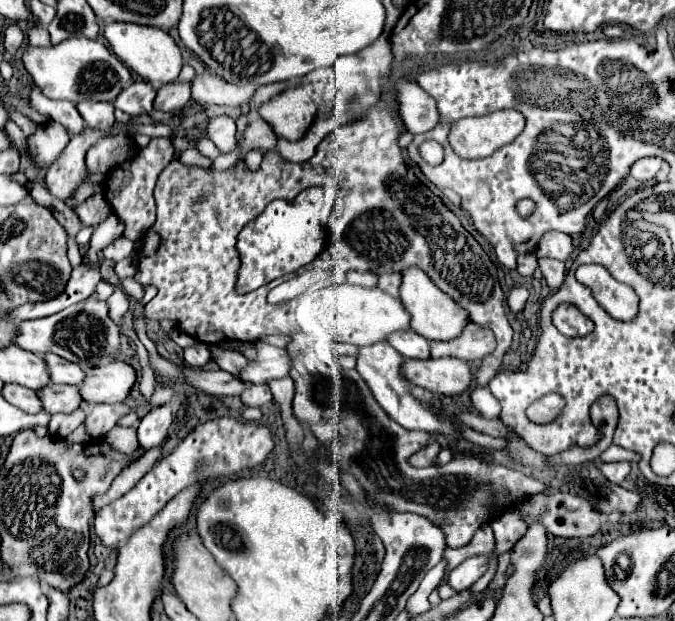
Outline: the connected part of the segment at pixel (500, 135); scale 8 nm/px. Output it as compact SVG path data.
M501 109L501 111L495 111L485 117L465 117L465 119L453 121L451 131L449 131L449 143L459 157L483 159L483 157L489 157L499 147L511 143L523 129L525 129L523 113L519 113L515 109Z

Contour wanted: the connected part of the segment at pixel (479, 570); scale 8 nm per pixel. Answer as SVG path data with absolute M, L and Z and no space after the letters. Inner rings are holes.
M487 555L469 557L449 575L449 585L455 591L465 591L487 571L487 567L489 567L489 557Z

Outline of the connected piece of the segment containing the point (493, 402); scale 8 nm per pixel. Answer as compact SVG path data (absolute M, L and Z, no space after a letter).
M473 387L473 391L471 391L471 403L487 419L495 419L501 413L499 401L491 395L491 391L487 387Z

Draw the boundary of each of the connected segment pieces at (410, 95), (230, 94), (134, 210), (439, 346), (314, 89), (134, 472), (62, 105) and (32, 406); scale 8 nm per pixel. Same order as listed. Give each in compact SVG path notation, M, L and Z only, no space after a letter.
M399 81L397 97L399 97L401 119L413 135L427 133L439 123L439 111L435 99L417 83Z
M205 73L205 75L197 75L193 79L193 87L191 87L191 97L199 103L209 103L209 105L227 105L227 107L241 107L241 105L249 105L253 95L255 95L255 87L253 85L235 85L235 83L227 83L225 79L213 75L213 73Z
M169 137L151 139L147 147L139 149L131 161L125 161L119 165L119 169L113 169L105 179L105 199L111 205L111 211L119 217L121 223L125 223L125 237L131 241L141 239L147 229L155 223L155 199L153 189L159 173L173 161L175 147Z
M469 323L457 339L431 341L431 357L457 357L463 361L481 361L495 351L495 335L491 329L483 329Z
M325 81L289 87L281 95L263 103L257 113L273 127L277 137L299 141L315 121L317 109L323 103L323 89Z
M159 445L159 449L145 451L139 461L135 461L135 463L129 465L127 469L123 469L123 473L121 473L121 475L113 481L113 485L109 487L109 491L99 497L99 503L101 503L101 505L109 505L109 503L113 503L115 499L123 497L129 489L133 489L135 483L137 483L137 481L153 467L153 463L161 457L161 449L163 449L163 445Z
M33 85L31 93L29 93L29 105L33 109L37 109L41 115L47 115L51 121L61 123L69 135L81 133L85 127L83 117L79 115L77 107L71 101L63 101L63 99L49 99L41 93L41 89L37 85Z
M5 385L3 387L3 397L7 397L9 403L13 403L15 407L27 411L27 413L41 413L43 411L43 403L39 401L37 393L27 389L27 387L21 387L21 385Z

